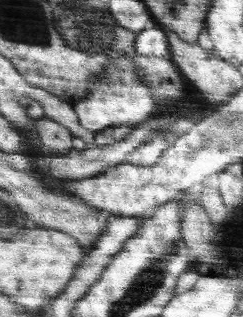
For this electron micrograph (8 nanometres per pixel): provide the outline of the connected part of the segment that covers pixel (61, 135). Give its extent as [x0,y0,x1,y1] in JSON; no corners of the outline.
[37,116,72,155]

